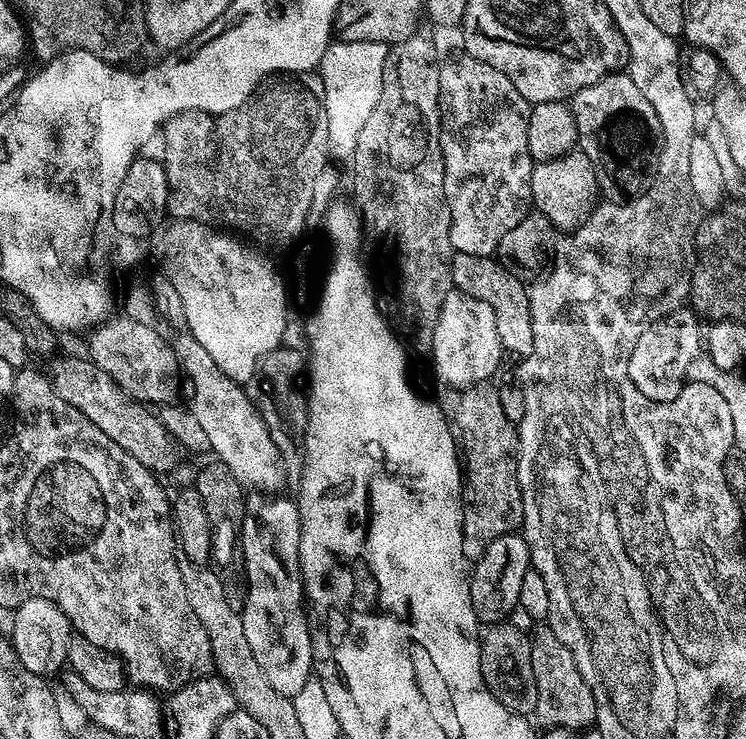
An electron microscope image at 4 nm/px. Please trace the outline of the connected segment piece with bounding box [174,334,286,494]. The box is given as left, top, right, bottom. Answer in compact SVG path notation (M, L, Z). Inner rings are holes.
M191 334L175 338L174 347L182 361L183 373L192 379L190 409L210 438L211 455L230 466L230 474L249 489L260 494L279 493L276 491L284 484L286 461L278 454L278 446L270 439L270 430L266 430L258 410L254 410L247 391L218 370L218 362L206 354Z

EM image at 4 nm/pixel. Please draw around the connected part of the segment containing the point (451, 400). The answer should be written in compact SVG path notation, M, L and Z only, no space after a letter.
M495 383L471 384L468 388L437 387L435 399L444 412L448 429L456 439L462 453L462 499L464 502L464 529L462 530L462 550L468 562L479 560L480 555L496 538L513 535L524 523L522 490L518 482L518 462L516 461L520 438L517 425L508 417L500 392Z

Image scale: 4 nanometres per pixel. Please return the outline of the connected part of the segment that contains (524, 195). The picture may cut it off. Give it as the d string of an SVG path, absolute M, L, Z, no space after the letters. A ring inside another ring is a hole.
M459 54L453 60L443 61L440 64L440 145L442 146L442 158L444 159L444 197L450 206L450 242L456 252L464 254L474 254L475 256L492 256L495 253L498 242L509 230L514 230L518 222L533 207L532 203L532 169L534 161L531 158L530 149L527 145L527 120L530 105L518 90L514 90L514 82L506 78L494 66L482 62L478 58L467 54Z

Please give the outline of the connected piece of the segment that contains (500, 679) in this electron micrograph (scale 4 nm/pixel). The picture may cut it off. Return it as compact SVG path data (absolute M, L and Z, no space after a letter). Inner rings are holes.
M496 622L480 640L480 673L484 684L509 712L535 713L538 686L534 682L534 666L530 666L532 640L513 622Z

